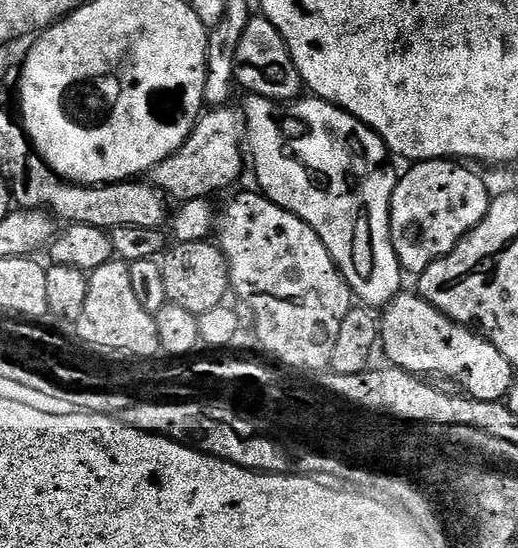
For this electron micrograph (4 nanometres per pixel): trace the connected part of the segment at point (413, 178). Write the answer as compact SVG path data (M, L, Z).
M422 160L398 179L389 203L389 233L402 269L419 274L443 258L483 218L489 209L491 191L472 172L472 167L447 160Z

